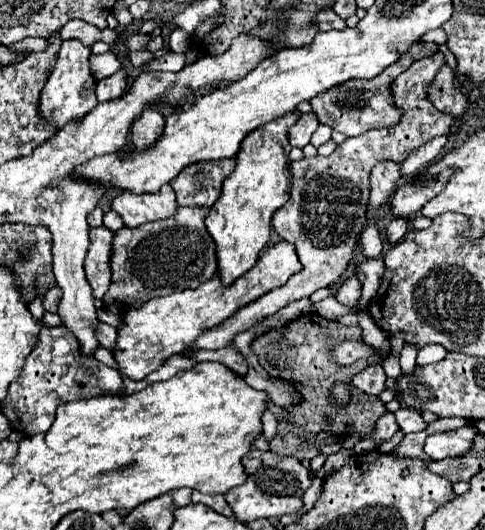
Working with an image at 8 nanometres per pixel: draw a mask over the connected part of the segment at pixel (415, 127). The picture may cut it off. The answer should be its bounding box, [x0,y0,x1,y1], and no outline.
[193,51,453,349]

